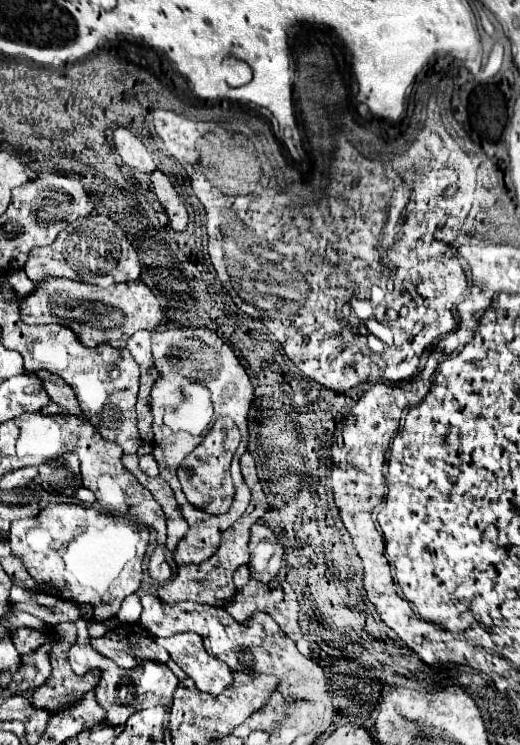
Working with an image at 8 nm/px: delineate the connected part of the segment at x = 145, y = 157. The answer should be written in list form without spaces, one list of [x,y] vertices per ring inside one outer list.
[[[116,128],[114,130],[114,150],[118,152],[118,156],[122,156],[128,164],[142,168],[144,164],[148,164],[148,172],[152,174],[156,170],[156,164],[152,160],[152,156],[148,154],[148,150],[144,148],[144,144],[138,140],[138,136],[134,136],[130,130],[126,128]]]

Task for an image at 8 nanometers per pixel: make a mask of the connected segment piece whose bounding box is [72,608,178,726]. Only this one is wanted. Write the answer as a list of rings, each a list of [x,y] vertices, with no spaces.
[[[86,608],[86,610],[88,610],[88,616],[86,618],[80,618],[76,622],[78,640],[72,646],[72,650],[86,652],[84,654],[86,656],[86,664],[90,668],[100,670],[100,682],[96,686],[96,698],[98,698],[100,706],[106,710],[108,724],[110,726],[120,726],[120,724],[124,724],[130,718],[130,714],[134,714],[138,710],[144,710],[148,706],[168,706],[172,702],[172,694],[174,694],[174,690],[178,686],[178,678],[172,674],[172,670],[166,664],[152,662],[152,660],[148,660],[148,662],[144,662],[144,664],[140,664],[140,666],[136,666],[132,670],[124,670],[120,666],[116,666],[112,660],[100,656],[90,646],[90,634],[86,630],[86,624],[92,620],[92,616],[90,616],[90,608]]]

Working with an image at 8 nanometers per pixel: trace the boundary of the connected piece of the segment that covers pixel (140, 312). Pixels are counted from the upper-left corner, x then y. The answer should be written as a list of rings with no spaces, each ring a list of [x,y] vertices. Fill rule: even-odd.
[[[44,278],[26,298],[20,300],[20,310],[22,322],[26,324],[64,324],[72,328],[84,346],[106,342],[114,348],[122,348],[134,332],[154,330],[162,322],[160,302],[142,282],[126,282],[102,290],[66,278]]]

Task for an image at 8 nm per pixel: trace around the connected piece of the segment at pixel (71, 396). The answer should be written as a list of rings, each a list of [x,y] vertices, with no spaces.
[[[38,370],[36,374],[42,380],[42,386],[44,386],[46,394],[50,394],[52,402],[56,402],[60,408],[64,408],[64,410],[68,410],[72,414],[82,414],[74,390],[62,378],[58,378],[58,376],[54,376],[54,374],[46,372],[46,370]]]

